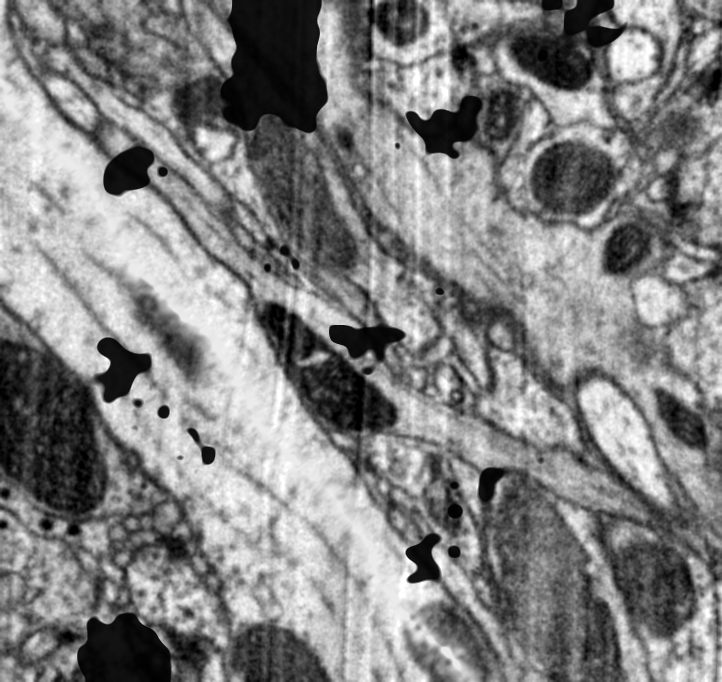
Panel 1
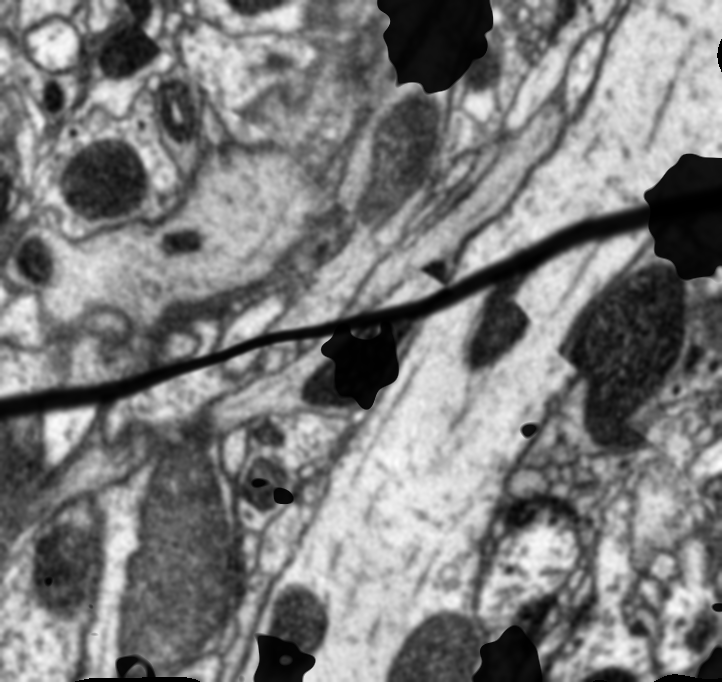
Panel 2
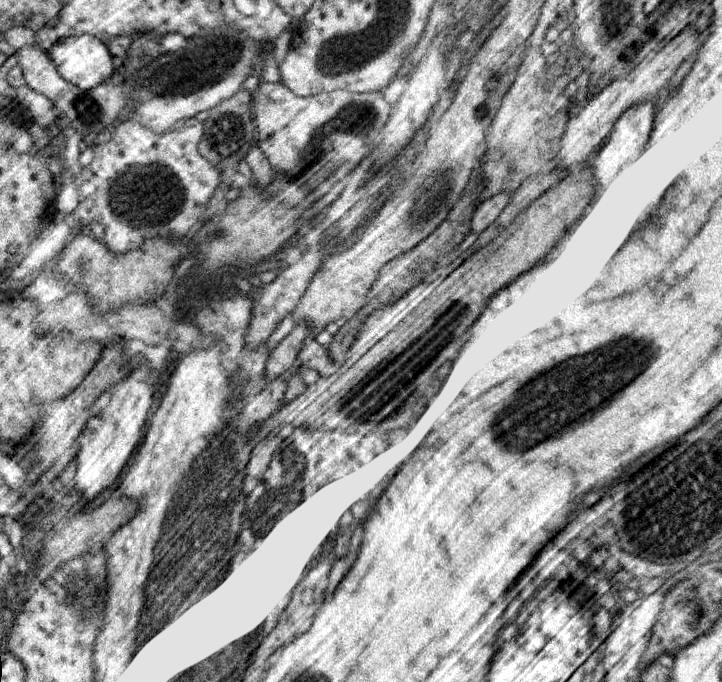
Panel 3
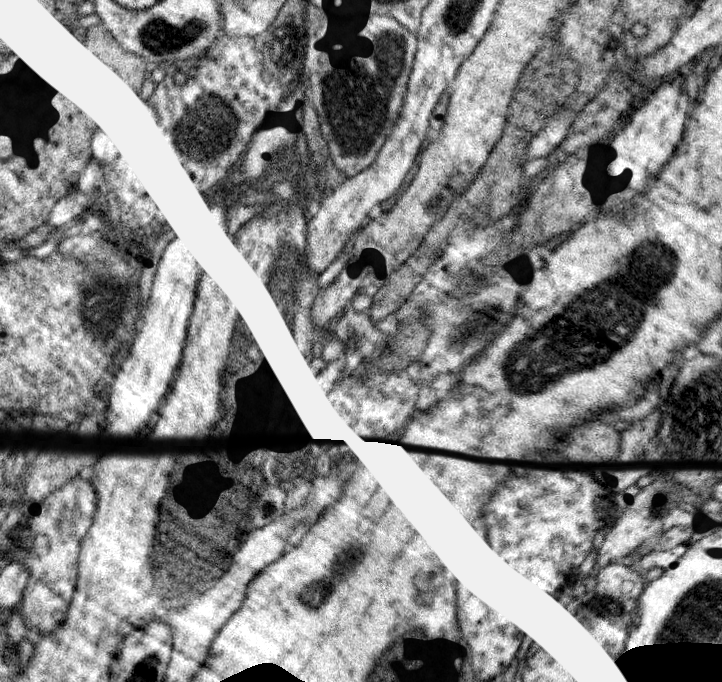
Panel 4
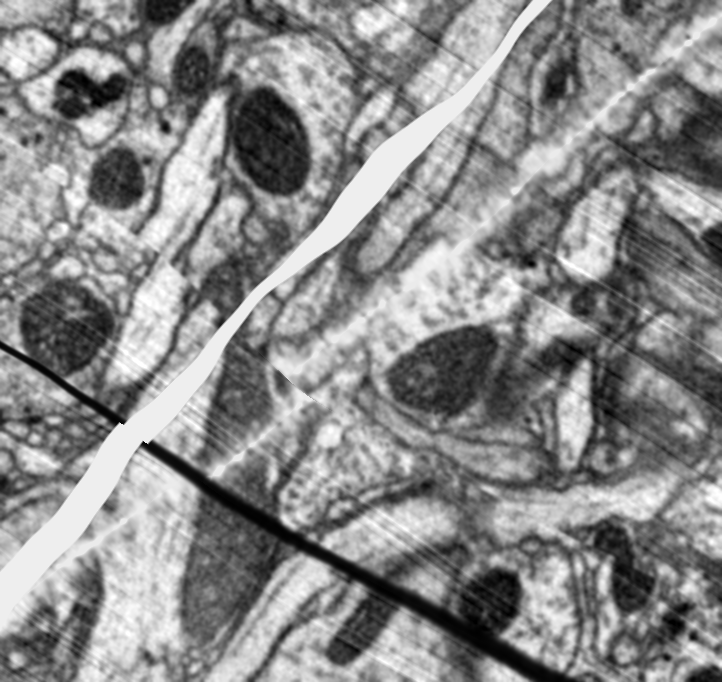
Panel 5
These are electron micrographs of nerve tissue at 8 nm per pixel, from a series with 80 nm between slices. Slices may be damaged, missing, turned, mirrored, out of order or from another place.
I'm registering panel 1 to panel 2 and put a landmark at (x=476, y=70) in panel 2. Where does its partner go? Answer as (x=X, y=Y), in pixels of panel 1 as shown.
(x=216, y=108)

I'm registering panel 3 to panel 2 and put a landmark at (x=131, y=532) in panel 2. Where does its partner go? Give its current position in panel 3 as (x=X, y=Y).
(x=146, y=563)

